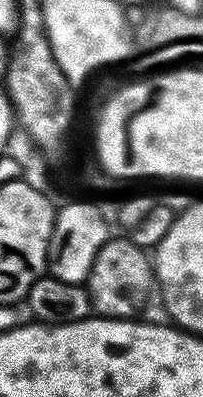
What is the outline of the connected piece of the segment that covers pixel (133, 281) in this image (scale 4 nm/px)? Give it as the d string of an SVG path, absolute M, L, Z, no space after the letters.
M112 236L97 251L93 267L85 282L87 294L91 296L91 308L100 317L131 319L153 293L153 261L148 250L135 244L134 240Z

